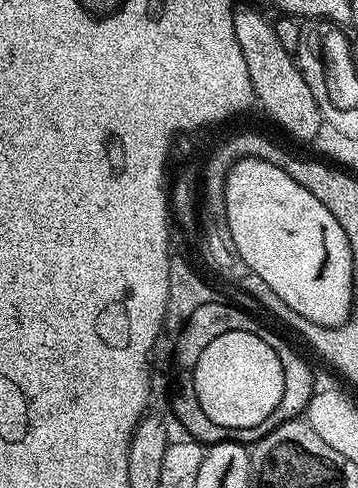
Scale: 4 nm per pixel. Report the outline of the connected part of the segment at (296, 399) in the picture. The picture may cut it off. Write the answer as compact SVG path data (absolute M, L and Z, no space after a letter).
M233 318L233 324L237 326L247 326L251 328L251 333L257 334L263 342L268 343L269 346L273 347L273 352L277 354L277 358L281 361L281 370L284 375L284 389L282 391L281 402L277 404L277 408L273 410L272 414L269 414L268 418L265 418L264 422L259 423L257 426L253 427L223 427L217 426L203 410L197 410L197 392L195 381L192 377L187 376L179 382L179 388L172 393L169 407L171 406L172 417L181 416L177 424L180 422L185 422L189 429L185 431L185 434L191 439L193 435L197 434L197 439L200 443L202 438L205 438L205 446L209 446L213 443L235 443L244 446L250 446L255 444L265 434L269 434L276 429L277 426L283 425L285 421L296 419L300 417L308 406L309 401L311 401L312 396L315 393L315 378L313 376L313 370L309 366L308 362L301 358L294 350L294 348L281 336L274 333L274 329L267 327L265 330L259 330L255 326L249 326L247 322L241 322L237 318Z

